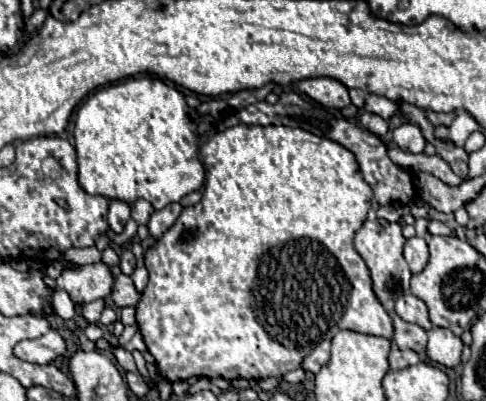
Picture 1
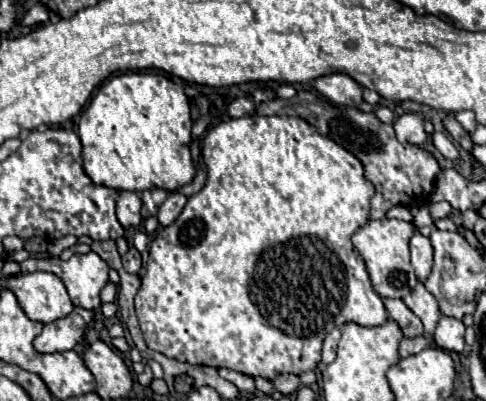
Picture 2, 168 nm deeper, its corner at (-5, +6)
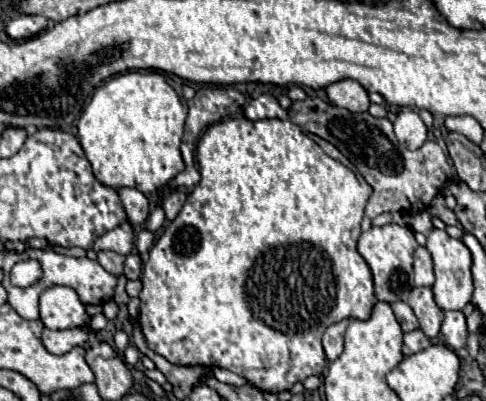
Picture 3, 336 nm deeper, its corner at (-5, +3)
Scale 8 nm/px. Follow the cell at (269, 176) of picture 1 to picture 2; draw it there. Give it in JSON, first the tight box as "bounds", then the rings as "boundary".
{"bounds":[136,115,388,379],"boundary":[[[246,115],[240,119],[222,121],[216,127],[208,129],[206,137],[202,139],[202,157],[204,163],[208,163],[206,185],[200,193],[188,197],[188,203],[180,217],[170,227],[160,227],[156,231],[154,243],[150,243],[148,269],[136,295],[136,315],[150,349],[190,365],[226,367],[250,377],[274,379],[280,373],[300,375],[308,369],[314,371],[320,363],[322,341],[332,329],[342,327],[350,321],[364,327],[376,327],[388,321],[382,297],[372,289],[364,259],[352,245],[352,233],[368,223],[370,199],[374,195],[374,185],[366,179],[362,163],[352,153],[334,143],[330,137],[316,133],[316,129],[312,129],[312,125],[308,125],[300,117]]]}

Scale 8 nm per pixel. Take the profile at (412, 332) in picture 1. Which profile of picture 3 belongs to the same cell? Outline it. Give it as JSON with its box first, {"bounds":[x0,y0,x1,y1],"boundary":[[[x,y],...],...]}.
{"bounds":[392,302,418,332],"boundary":[[[406,302],[392,304],[392,310],[394,310],[396,320],[398,320],[398,324],[402,326],[404,332],[410,332],[410,330],[418,328],[418,318],[416,318],[416,314],[412,312],[412,308]]]}

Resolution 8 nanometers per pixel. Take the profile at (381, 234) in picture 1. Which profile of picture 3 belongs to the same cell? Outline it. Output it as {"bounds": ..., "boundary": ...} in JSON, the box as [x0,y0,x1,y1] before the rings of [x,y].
{"bounds":[358,224,418,302],"boundary":[[[386,224],[386,226],[372,226],[370,230],[362,232],[358,238],[358,252],[366,260],[366,264],[372,270],[374,278],[374,294],[376,300],[382,302],[406,302],[410,296],[410,290],[414,288],[412,284],[412,262],[414,262],[414,250],[418,248],[414,240],[414,232],[408,226],[398,226],[398,224]]]}

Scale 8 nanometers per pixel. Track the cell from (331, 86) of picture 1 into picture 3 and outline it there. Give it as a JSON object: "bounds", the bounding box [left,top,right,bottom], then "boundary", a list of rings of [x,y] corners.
{"bounds":[326,80,370,112],"boundary":[[[340,80],[326,88],[326,94],[332,104],[346,108],[350,112],[366,112],[370,106],[368,92],[356,80]]]}

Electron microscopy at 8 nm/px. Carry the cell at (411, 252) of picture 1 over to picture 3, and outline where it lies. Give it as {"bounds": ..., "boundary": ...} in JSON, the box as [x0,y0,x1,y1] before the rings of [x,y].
{"bounds":[414,248,434,286],"boundary":[[[418,248],[414,256],[414,274],[416,282],[414,286],[432,286],[434,284],[434,272],[432,272],[432,258],[426,248]]]}

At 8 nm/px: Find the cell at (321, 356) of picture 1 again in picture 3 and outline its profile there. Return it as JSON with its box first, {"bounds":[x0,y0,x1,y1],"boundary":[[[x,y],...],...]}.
{"bounds":[324,320,348,362],"boundary":[[[340,320],[332,326],[326,328],[324,332],[324,352],[326,352],[326,358],[332,362],[340,356],[340,352],[344,350],[344,332],[346,332],[346,326],[348,326],[348,320]]]}

